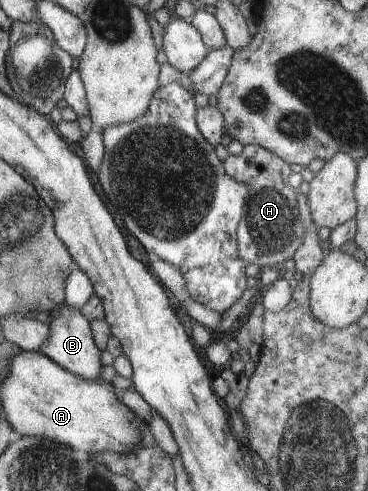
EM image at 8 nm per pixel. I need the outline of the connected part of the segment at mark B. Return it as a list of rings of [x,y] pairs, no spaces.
[[[67,304],[56,308],[53,313],[50,338],[40,349],[41,353],[54,359],[59,365],[67,368],[71,373],[84,377],[88,380],[99,380],[101,371],[101,361],[99,357],[99,346],[94,338],[92,323],[83,314],[81,310],[76,310]]]

